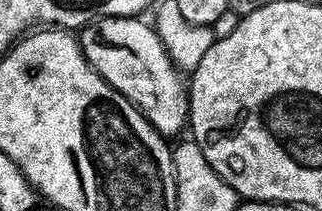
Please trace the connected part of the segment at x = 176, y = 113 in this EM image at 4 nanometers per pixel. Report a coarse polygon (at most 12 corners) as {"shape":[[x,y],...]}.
{"shape":[[103,16],[81,53],[166,138],[189,123],[186,81],[156,27]]}

